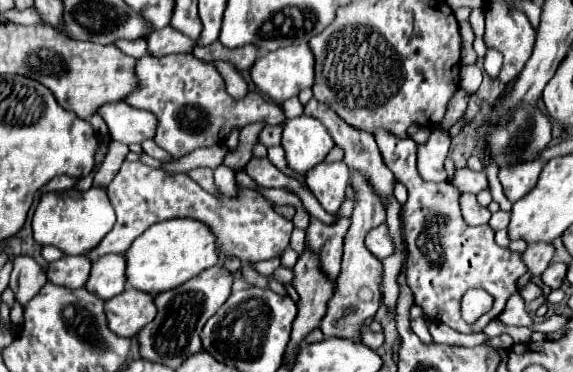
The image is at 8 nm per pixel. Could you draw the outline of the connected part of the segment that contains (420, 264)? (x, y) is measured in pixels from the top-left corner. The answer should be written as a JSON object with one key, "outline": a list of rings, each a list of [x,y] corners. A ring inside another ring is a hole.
{"outline":[[[382,128],[380,132],[374,132],[374,138],[384,164],[392,170],[396,180],[408,188],[408,200],[402,204],[402,222],[408,244],[404,276],[414,292],[416,304],[428,318],[444,322],[458,332],[480,332],[490,320],[498,318],[508,298],[518,290],[516,278],[526,272],[520,254],[514,254],[508,248],[500,248],[494,242],[494,230],[488,224],[472,228],[462,220],[458,188],[448,182],[432,184],[420,178],[416,170],[416,142],[412,138],[392,136],[392,132],[384,132]],[[464,286],[482,288],[494,298],[492,308],[482,314],[474,326],[468,326],[460,316],[460,302],[468,292]]]}

